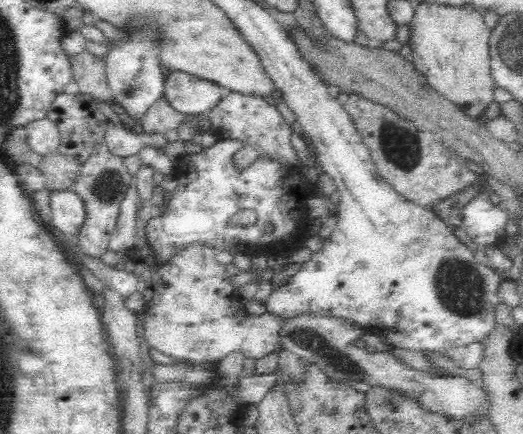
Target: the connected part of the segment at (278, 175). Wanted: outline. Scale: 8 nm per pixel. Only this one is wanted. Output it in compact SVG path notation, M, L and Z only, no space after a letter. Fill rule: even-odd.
M217 139L216 143L201 150L201 153L183 154L175 160L172 177L177 179L176 189L169 195L163 214L154 217L147 224L148 241L150 242L152 254L156 258L156 264L165 261L171 253L179 250L183 245L193 241L207 243L209 239L216 241L228 241L234 243L240 251L253 252L257 245L265 250L274 248L279 250L282 246L292 245L291 239L300 236L306 216L306 200L312 195L314 185L309 183L301 174L298 167L286 168L267 157L257 158L255 161L240 167L234 161L234 155L239 151L241 142L234 139ZM241 209L253 209L257 220L253 225L238 227L230 224L230 219ZM272 221L275 224L273 233L263 234L261 225Z

